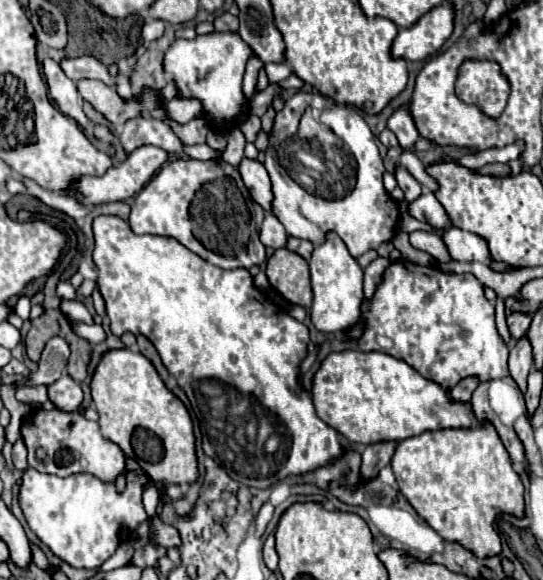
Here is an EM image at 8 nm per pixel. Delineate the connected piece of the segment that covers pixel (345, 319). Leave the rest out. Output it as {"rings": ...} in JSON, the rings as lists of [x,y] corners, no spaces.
{"rings":[[[333,233],[327,235],[327,241],[315,247],[309,261],[311,267],[311,285],[313,285],[313,305],[311,305],[311,323],[323,333],[339,333],[351,329],[361,317],[363,303],[363,269],[349,255],[345,243]]]}

